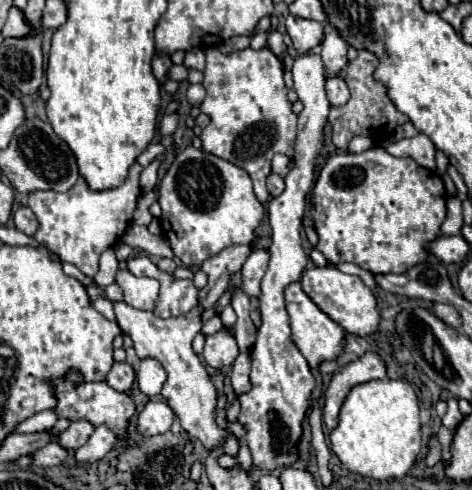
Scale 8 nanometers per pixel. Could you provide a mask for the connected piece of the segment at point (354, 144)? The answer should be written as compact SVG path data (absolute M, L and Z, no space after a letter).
M356 136L356 138L350 140L348 150L350 152L364 152L364 150L368 150L372 146L374 146L374 140L372 138L368 138L368 136Z

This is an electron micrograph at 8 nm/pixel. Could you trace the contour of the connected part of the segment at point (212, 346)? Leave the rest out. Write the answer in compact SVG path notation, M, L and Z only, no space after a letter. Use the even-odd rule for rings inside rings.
M224 330L216 332L214 336L208 336L206 338L206 346L204 346L204 358L210 366L214 368L222 368L222 366L230 366L238 356L238 346L236 346L236 340L234 336L226 334ZM226 346L230 346L230 352L232 356L226 358Z

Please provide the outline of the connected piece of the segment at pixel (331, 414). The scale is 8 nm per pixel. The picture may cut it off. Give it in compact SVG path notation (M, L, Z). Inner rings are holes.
M366 352L362 358L358 358L356 362L346 364L340 372L336 372L332 376L332 382L326 390L326 404L324 404L324 424L326 428L332 432L332 428L336 428L338 424L338 414L342 408L342 402L346 400L348 392L364 382L370 380L378 380L386 376L386 368L380 356Z

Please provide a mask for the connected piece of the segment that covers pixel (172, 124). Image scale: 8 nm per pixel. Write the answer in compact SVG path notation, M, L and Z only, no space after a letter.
M174 112L174 114L166 114L166 116L162 118L162 122L160 122L160 132L162 132L162 136L172 134L176 128L178 128L178 114L176 114L176 112Z

